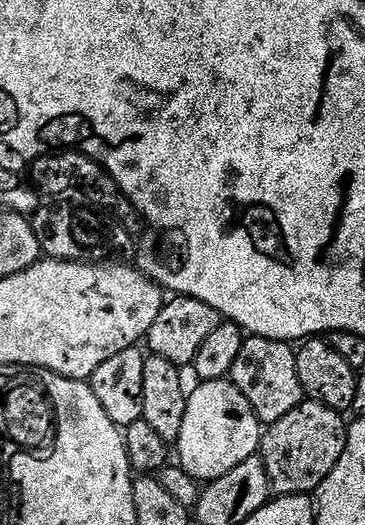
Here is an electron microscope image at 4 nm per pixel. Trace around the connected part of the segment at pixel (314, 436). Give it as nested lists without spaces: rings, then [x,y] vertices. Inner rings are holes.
[[[304,400],[274,424],[275,446],[283,457],[283,470],[288,480],[295,485],[292,487],[303,492],[318,491],[329,472],[333,472],[347,447],[349,426],[346,421],[343,423],[343,418],[340,411],[322,400]]]

